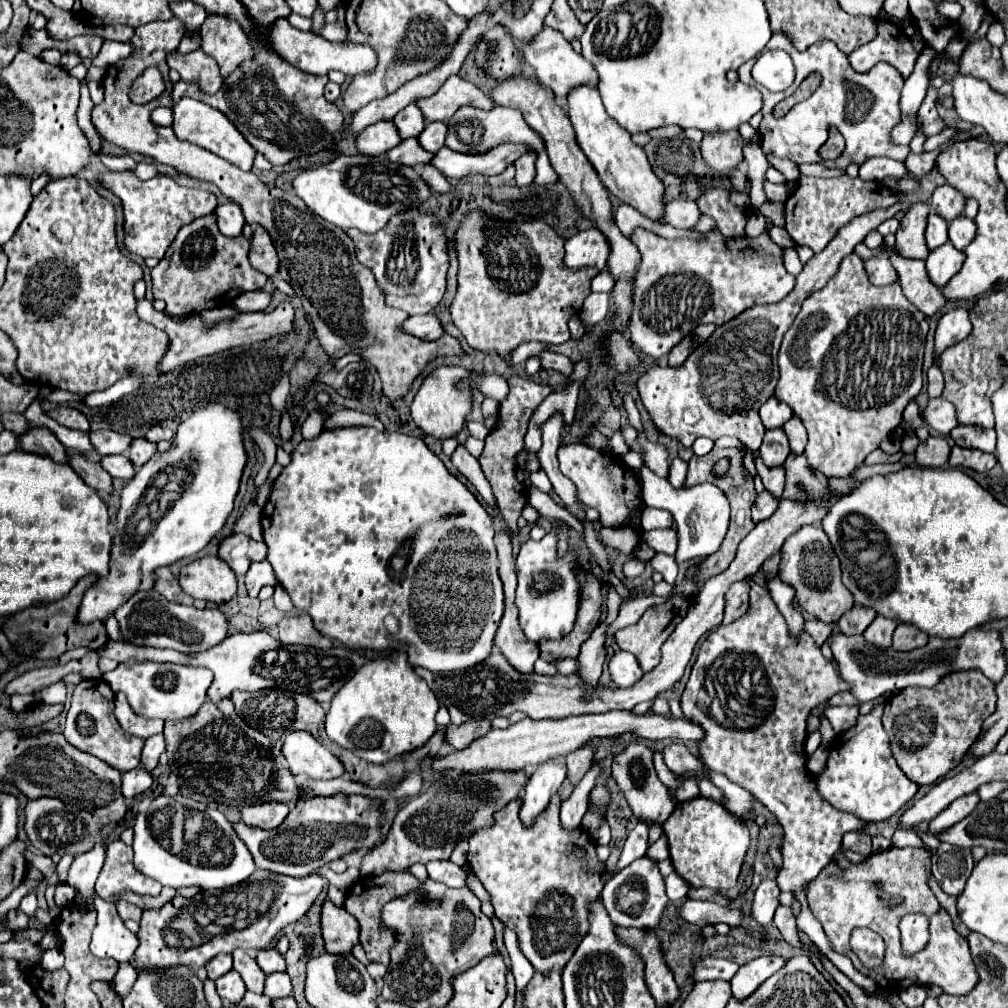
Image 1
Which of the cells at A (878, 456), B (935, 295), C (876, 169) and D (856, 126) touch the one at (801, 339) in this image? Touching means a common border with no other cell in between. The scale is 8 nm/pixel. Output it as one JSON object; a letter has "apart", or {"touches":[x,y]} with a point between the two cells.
{"A":{"touches":[870,452]},"B":{"touches":[910,301]},"C":"apart","D":"apart"}

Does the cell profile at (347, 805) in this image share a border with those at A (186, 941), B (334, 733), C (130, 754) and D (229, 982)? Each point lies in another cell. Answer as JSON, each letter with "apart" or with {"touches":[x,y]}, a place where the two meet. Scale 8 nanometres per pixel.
{"A":{"touches":[283,874]},"B":"apart","C":"apart","D":"apart"}

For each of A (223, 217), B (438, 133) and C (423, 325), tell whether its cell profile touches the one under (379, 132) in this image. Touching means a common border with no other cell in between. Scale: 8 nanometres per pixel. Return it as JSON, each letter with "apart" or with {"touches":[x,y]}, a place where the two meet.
{"A":"apart","B":"apart","C":"apart"}

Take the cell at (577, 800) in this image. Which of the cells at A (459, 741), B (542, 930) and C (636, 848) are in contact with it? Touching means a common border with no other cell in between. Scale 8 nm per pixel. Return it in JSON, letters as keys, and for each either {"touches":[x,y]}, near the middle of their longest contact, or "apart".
{"A":"apart","B":{"touches":[562,823]},"C":"apart"}

